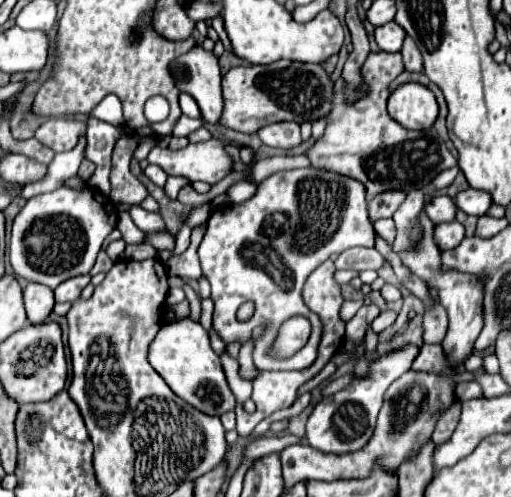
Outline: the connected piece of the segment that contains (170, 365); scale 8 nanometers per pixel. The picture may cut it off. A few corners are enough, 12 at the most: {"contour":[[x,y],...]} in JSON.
{"contour":[[163,324],[147,360],[179,398],[211,416],[235,410],[209,336]]}

